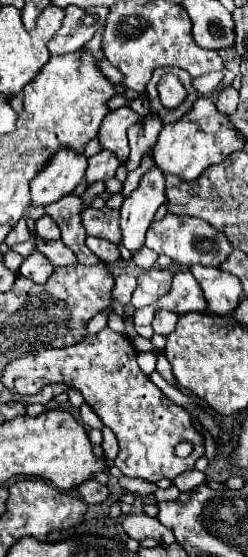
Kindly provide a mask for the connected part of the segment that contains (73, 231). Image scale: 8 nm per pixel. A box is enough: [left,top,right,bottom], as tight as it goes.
[46,194,100,266]

